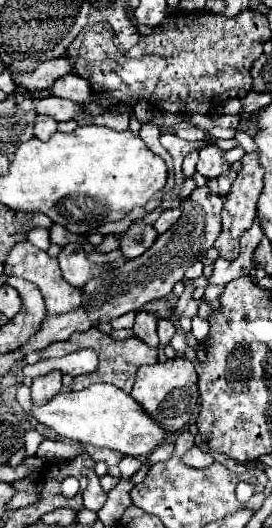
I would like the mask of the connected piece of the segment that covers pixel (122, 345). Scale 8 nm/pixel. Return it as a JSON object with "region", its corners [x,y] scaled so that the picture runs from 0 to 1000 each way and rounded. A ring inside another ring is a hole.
{"region":[[[335,621],[335,625],[320,629],[279,629],[246,646],[202,648],[173,659],[158,659],[151,667],[121,667],[121,670],[107,670],[92,682],[99,682],[99,689],[129,689],[136,682],[228,676],[290,659],[342,659],[342,663],[364,670],[364,697],[357,697],[342,708],[268,716],[268,727],[261,727],[261,739],[268,739],[268,742],[283,742],[283,739],[298,739],[298,735],[320,735],[320,731],[335,731],[342,723],[408,723],[408,727],[423,727],[430,735],[445,735],[445,739],[460,739],[460,742],[482,742],[482,735],[489,735],[489,727],[496,727],[504,697],[511,697],[511,693],[533,693],[533,689],[577,689],[577,670],[585,670],[577,659],[540,655],[526,644],[504,644],[504,640],[415,644],[401,633],[379,633],[379,629],[364,629],[357,621]]]}

